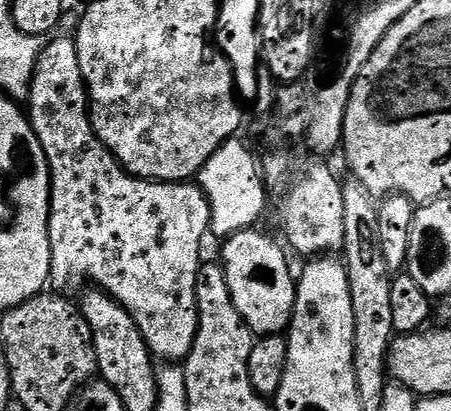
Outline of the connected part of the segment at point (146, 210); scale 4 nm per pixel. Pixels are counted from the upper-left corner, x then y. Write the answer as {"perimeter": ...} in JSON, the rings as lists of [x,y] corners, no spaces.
{"perimeter":[[[58,34],[49,41],[51,44],[47,43],[43,47],[40,58],[38,59],[38,65],[34,71],[34,77],[32,78],[32,86],[30,87],[30,99],[28,101],[28,119],[32,127],[34,127],[34,133],[36,138],[40,138],[40,146],[44,146],[44,154],[48,158],[48,166],[50,167],[50,282],[49,287],[53,289],[55,293],[66,294],[69,293],[69,288],[81,289],[83,286],[81,284],[86,284],[91,280],[93,287],[95,289],[104,291],[108,293],[113,300],[120,302],[120,306],[124,306],[124,310],[128,310],[128,314],[132,314],[132,318],[136,322],[136,326],[140,326],[140,334],[144,334],[144,342],[149,346],[151,353],[159,361],[162,362],[182,362],[185,361],[186,355],[192,350],[194,345],[194,339],[198,333],[198,303],[196,302],[196,282],[198,281],[198,270],[200,267],[200,261],[203,259],[202,256],[202,239],[207,238],[210,229],[210,204],[209,198],[206,197],[205,193],[202,192],[201,188],[197,183],[194,182],[163,182],[160,180],[144,180],[141,176],[131,176],[125,168],[122,167],[122,163],[113,156],[113,154],[106,149],[104,142],[100,142],[100,138],[94,132],[94,127],[90,121],[90,101],[86,94],[86,83],[82,77],[82,71],[80,70],[80,62],[78,61],[78,45],[73,39],[70,40],[63,34]]]}

